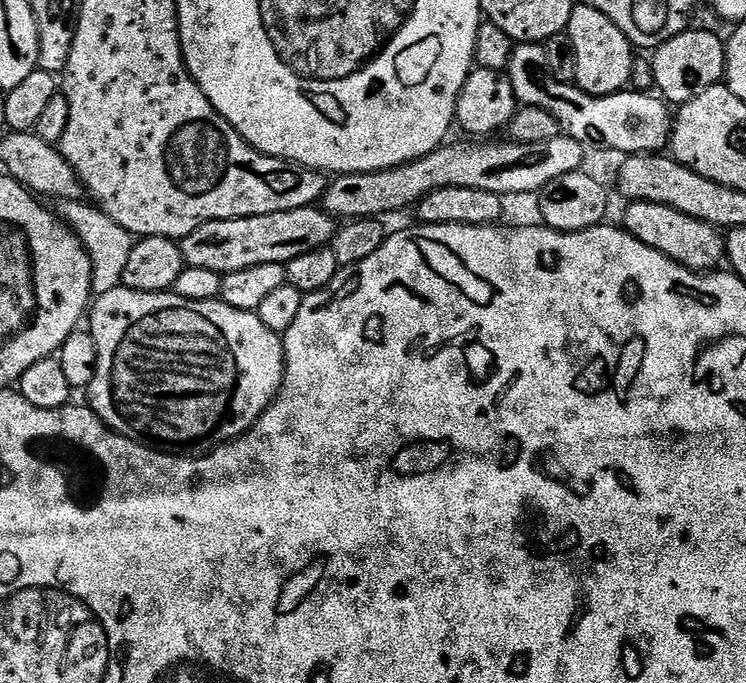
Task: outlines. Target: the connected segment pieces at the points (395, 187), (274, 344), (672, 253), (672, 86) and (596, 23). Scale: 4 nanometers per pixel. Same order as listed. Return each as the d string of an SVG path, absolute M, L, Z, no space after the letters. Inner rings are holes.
M561 134L558 138L550 138L550 142L538 142L537 144L492 144L496 142L484 142L481 148L471 148L468 144L456 144L453 148L441 146L428 156L420 160L414 160L411 164L400 164L396 168L387 168L384 172L354 172L340 174L336 180L327 185L322 197L322 207L329 216L343 218L345 221L357 218L384 218L387 212L400 212L403 208L411 209L420 203L420 199L439 188L446 186L466 186L474 190L490 190L494 194L504 196L508 194L522 194L523 192L539 193L554 178L562 178L571 172L579 172L583 166L583 158L586 149L574 138Z
M119 287L110 290L106 294L96 296L90 308L90 320L92 325L90 331L94 342L98 346L98 366L92 379L92 383L86 389L89 396L90 407L96 417L107 424L113 432L131 440L141 441L158 452L180 453L180 454L208 454L212 449L227 444L230 440L249 432L251 428L260 421L260 416L271 406L276 395L280 393L280 387L284 381L284 341L281 333L274 330L266 330L262 326L259 315L255 312L243 312L234 310L223 300L187 300L176 295L175 291L166 292L139 292L133 288Z
M632 202L624 212L622 227L638 242L666 254L683 268L692 272L710 272L717 269L725 259L723 235L706 222L698 222L670 206L662 206L654 202Z
M707 31L680 32L655 49L650 59L654 70L655 91L672 106L698 98L698 94L721 83L726 76L725 41Z
M577 3L570 14L570 22L566 29L570 42L574 42L574 54L578 58L575 85L592 96L609 96L615 92L623 92L629 87L632 79L632 62L634 45L628 41L626 34L602 14L602 10L594 10L594 6Z

